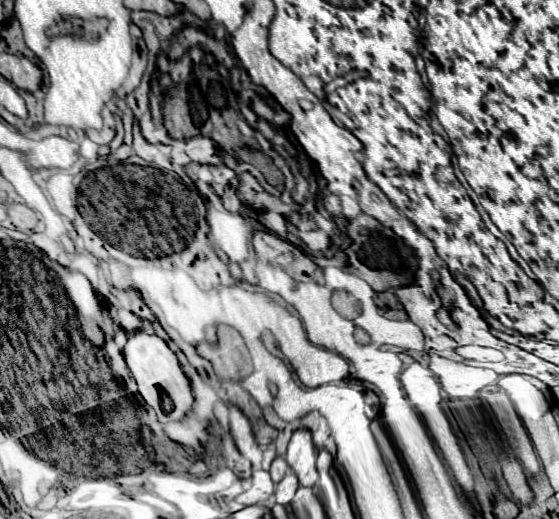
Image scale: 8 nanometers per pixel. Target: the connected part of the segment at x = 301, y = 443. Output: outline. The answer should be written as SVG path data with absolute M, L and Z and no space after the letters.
M297 428L291 436L291 442L285 452L285 460L291 470L297 474L301 486L315 486L317 482L317 448L313 444L311 432L307 428Z

